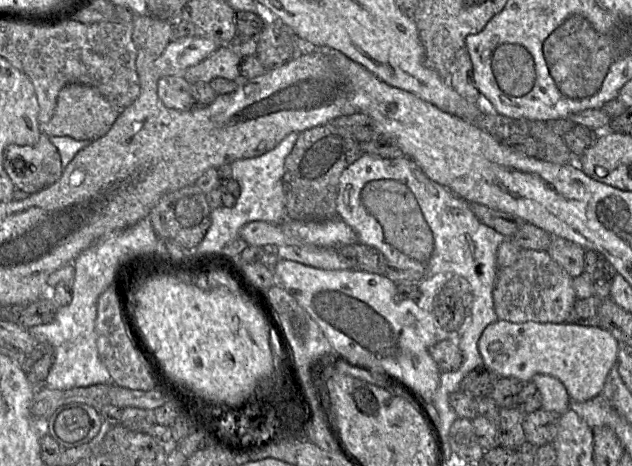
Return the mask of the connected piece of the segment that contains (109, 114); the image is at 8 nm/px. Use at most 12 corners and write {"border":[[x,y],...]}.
{"border":[[69,84],[41,131],[79,141],[108,133],[121,110],[96,89]]}

